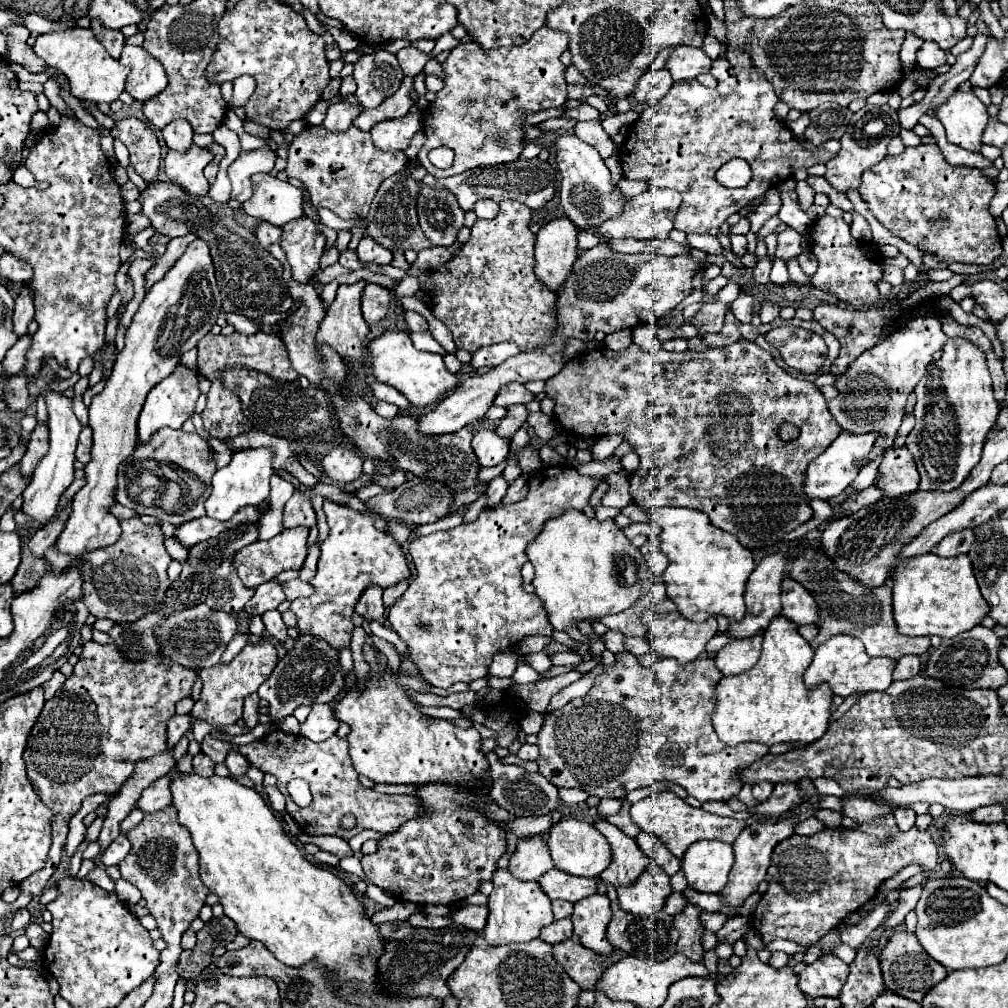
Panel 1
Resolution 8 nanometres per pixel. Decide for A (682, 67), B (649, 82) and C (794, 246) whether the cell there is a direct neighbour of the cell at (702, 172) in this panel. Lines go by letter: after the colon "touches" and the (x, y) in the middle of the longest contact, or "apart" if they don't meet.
A: touches (685, 81)
B: touches (662, 98)
C: apart

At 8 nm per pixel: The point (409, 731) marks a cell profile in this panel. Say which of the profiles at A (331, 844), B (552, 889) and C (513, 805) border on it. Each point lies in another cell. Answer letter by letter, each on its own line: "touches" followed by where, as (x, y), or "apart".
A: apart
B: apart
C: touches (489, 774)

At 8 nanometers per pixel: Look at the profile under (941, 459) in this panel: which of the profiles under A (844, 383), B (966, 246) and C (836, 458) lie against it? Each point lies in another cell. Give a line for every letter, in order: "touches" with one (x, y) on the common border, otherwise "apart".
A: touches (922, 376)
B: apart
C: apart

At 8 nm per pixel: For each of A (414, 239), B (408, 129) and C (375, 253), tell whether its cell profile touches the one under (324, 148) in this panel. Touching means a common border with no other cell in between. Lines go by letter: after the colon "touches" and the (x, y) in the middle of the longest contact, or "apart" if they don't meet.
A: touches (380, 184)
B: touches (379, 149)
C: apart

